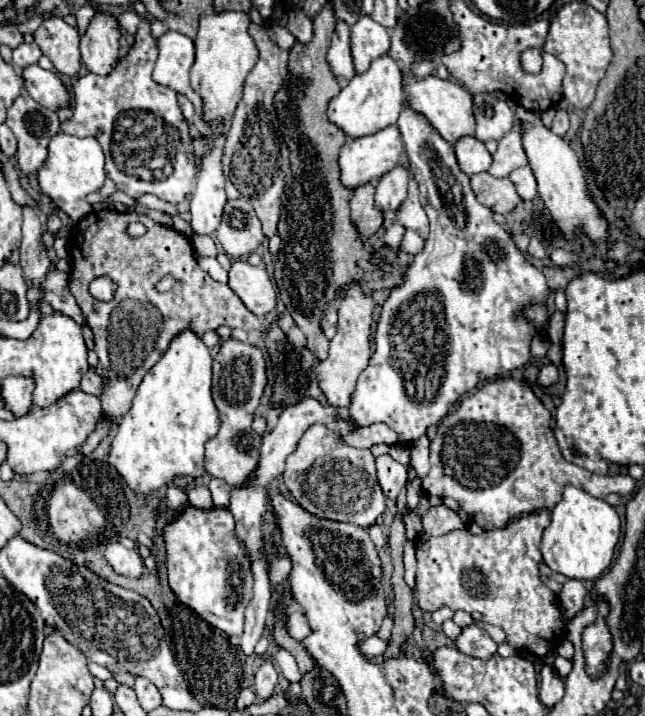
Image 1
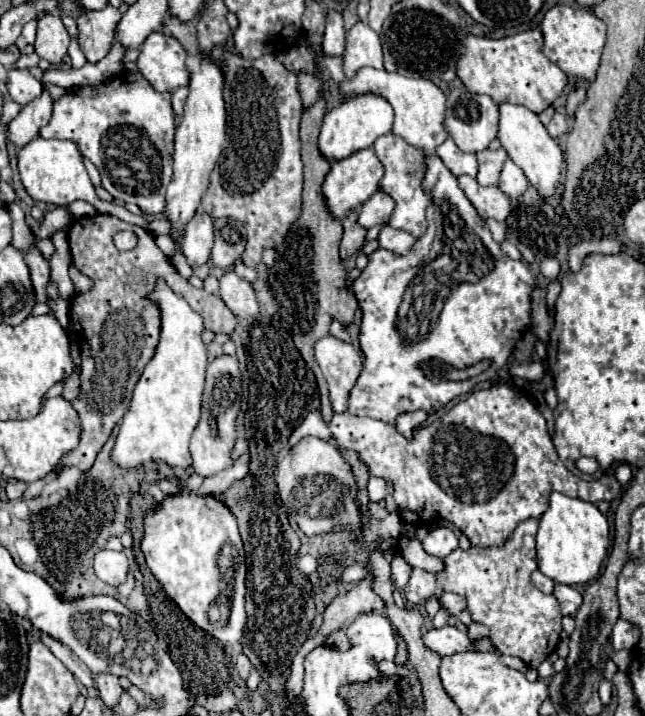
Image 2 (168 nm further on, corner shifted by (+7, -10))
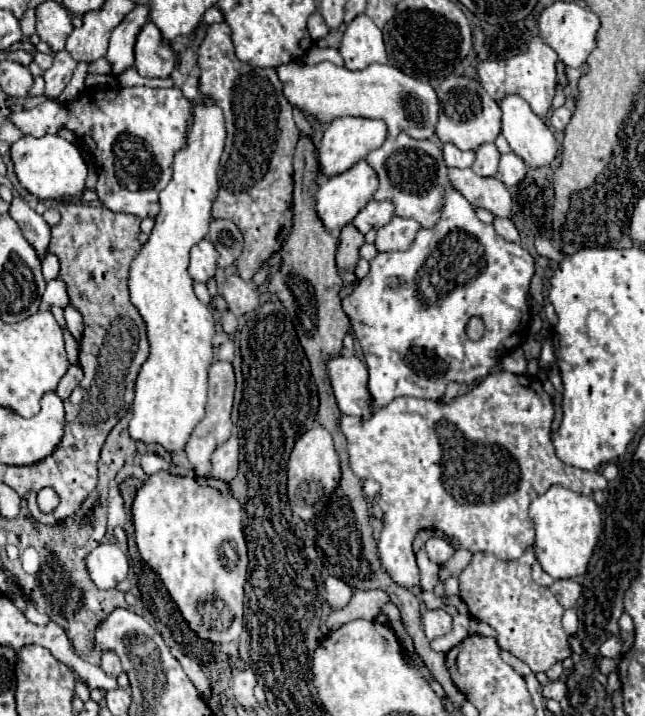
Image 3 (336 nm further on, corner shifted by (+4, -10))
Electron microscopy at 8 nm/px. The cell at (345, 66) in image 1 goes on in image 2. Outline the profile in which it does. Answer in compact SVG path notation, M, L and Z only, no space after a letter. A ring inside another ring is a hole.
M337 10L327 12L327 24L323 34L323 52L329 56L343 56L345 52L345 28Z

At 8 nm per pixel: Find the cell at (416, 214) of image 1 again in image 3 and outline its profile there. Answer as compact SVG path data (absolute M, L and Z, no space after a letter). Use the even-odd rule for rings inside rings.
M408 134L386 138L386 142L366 156L366 162L376 170L380 188L374 198L388 198L394 204L394 214L414 218L422 228L434 228L442 210L442 192L448 184L442 150L430 140L414 140Z

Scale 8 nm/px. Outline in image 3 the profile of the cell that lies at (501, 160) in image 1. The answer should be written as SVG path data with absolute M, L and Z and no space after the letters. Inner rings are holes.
M482 144L478 150L476 150L476 162L472 164L472 170L478 174L478 176L496 176L498 172L498 162L500 162L500 152L494 144Z

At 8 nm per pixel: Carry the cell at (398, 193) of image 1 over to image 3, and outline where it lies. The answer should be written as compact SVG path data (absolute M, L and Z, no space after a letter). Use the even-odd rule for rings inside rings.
M370 200L354 218L354 226L366 234L368 230L378 230L382 226L386 226L386 222L390 222L390 218L394 216L394 206L390 206L390 202L378 202L378 200Z

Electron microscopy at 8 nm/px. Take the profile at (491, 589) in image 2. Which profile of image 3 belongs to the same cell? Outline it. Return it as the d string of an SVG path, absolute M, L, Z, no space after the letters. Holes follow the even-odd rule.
M528 548L522 558L508 562L498 560L490 552L476 552L460 574L460 598L476 620L490 624L498 632L500 648L526 662L530 670L538 674L570 656L570 636L562 630L560 622L564 608L548 588L542 588L532 580L534 562L534 548Z

